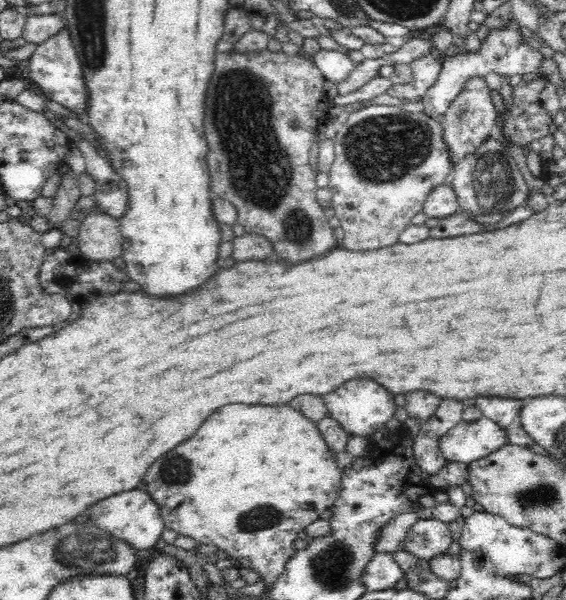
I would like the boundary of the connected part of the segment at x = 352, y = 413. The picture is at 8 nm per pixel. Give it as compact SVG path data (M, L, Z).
M351 379L337 387L337 391L327 393L325 403L328 414L347 432L347 435L370 436L373 432L385 428L386 423L394 417L397 406L393 395L373 379Z

